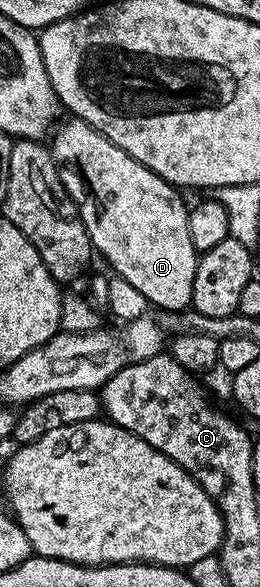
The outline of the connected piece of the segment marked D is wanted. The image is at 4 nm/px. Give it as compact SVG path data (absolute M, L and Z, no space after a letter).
M68 118L62 124L51 137L53 140L50 151L56 167L60 170L61 182L80 209L80 217L92 240L93 249L99 255L101 252L105 262L113 268L111 271L130 282L153 309L156 307L164 312L179 313L185 311L192 303L198 259L198 253L190 238L189 205L184 205L183 198L179 196L181 193L173 185L151 172L145 164L138 162L130 154L126 154L126 150L114 146L114 142L107 140L97 128L75 118Z

